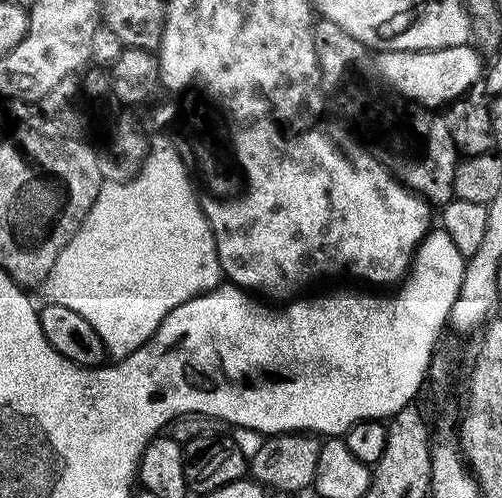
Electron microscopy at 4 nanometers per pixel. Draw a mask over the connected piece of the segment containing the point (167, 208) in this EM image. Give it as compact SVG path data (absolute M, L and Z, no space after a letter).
M154 140L149 147L149 153L145 157L145 161L142 162L141 168L138 169L135 176L129 178L127 181L114 181L112 183L102 184L101 189L97 192L97 198L95 199L95 203L91 207L91 211L86 215L83 219L83 223L77 229L77 233L74 237L70 239L67 243L67 247L63 247L63 251L59 251L59 259L55 259L55 267L51 267L51 271L49 274L45 276L45 280L43 282L43 290L45 289L45 298L44 300L48 303L59 303L59 307L68 307L71 311L76 311L78 315L83 315L83 319L87 319L87 323L91 325L95 329L95 335L99 335L99 339L101 340L101 344L105 346L105 352L108 354L110 358L120 359L128 355L131 351L135 351L139 348L140 345L148 337L152 335L153 332L159 327L159 323L163 323L163 319L172 309L175 307L179 307L179 303L187 303L187 299L191 299L192 297L198 297L200 293L205 293L209 289L213 289L217 285L222 284L223 274L221 272L221 264L219 263L219 257L217 255L217 248L215 247L215 243L213 242L213 233L209 229L209 224L207 223L207 219L205 218L205 214L201 212L201 206L197 204L197 195L193 192L193 187L191 184L191 178L189 172L185 170L185 165L181 162L181 157L177 153L176 144L169 143L169 145L164 145L163 142Z

